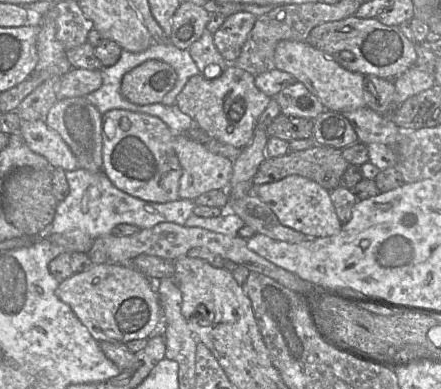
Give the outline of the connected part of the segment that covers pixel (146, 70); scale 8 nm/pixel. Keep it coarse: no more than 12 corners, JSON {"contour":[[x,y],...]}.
{"contour":[[147,60],[124,74],[120,92],[136,105],[161,103],[172,66]]}

